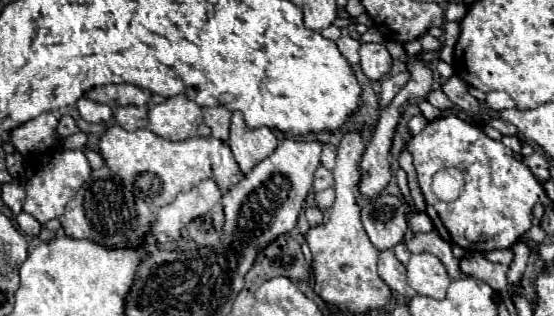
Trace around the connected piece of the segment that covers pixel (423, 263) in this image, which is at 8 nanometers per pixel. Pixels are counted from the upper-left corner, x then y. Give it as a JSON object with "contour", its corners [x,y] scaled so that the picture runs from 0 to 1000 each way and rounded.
{"contour":[[[773,797],[744,804],[740,829],[733,835],[733,854],[736,854],[736,899],[758,937],[776,937],[787,949],[798,949],[805,937],[812,873],[805,861],[805,842],[783,804]]]}

